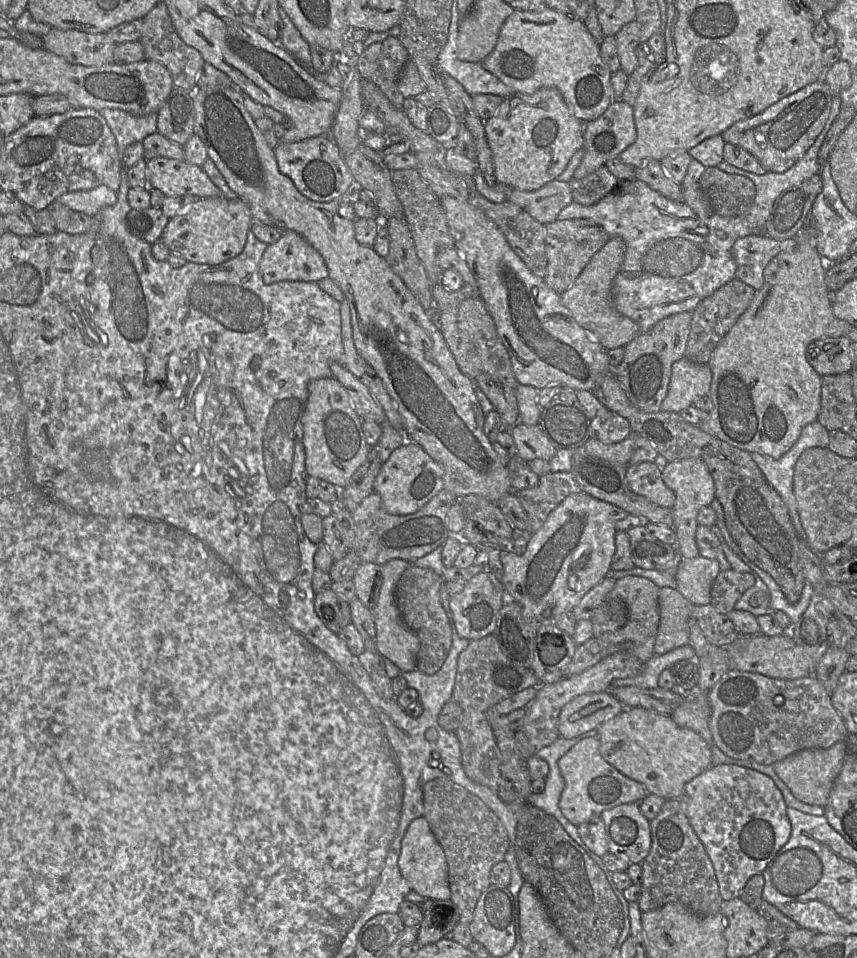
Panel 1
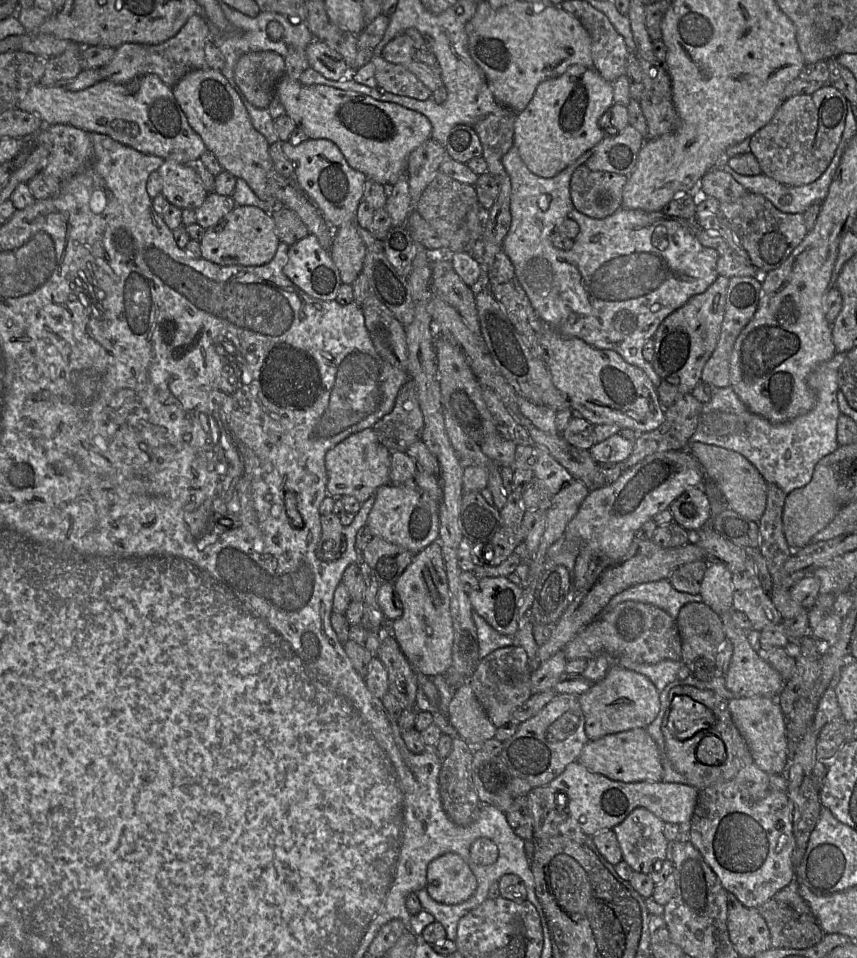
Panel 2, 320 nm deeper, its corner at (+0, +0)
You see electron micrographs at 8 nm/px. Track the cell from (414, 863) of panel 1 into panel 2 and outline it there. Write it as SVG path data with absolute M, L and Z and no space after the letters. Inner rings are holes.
M446 853L430 862L426 889L430 897L443 904L460 904L477 889L477 879L469 864L456 853Z

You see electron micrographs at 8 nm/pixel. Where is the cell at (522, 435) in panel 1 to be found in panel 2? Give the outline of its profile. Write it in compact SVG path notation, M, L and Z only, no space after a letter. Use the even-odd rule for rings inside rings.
M538 445L532 447L536 452L533 473L537 479L543 482L550 494L554 496L574 478L544 447Z

